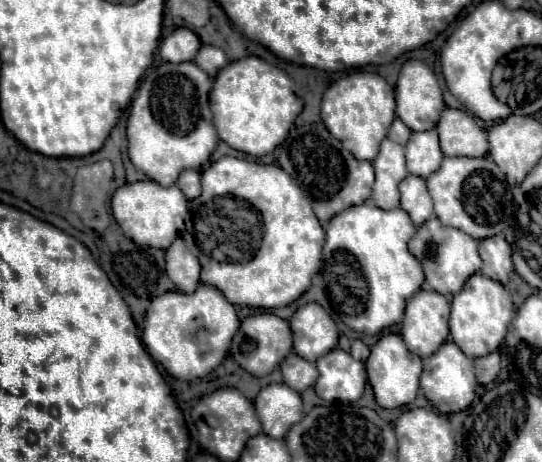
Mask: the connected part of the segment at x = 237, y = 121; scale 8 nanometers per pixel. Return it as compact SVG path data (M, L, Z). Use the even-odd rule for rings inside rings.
M251 55L229 63L217 73L211 91L211 111L219 137L229 147L253 157L271 153L285 141L295 117L303 111L303 99L291 87L285 71L259 57Z

